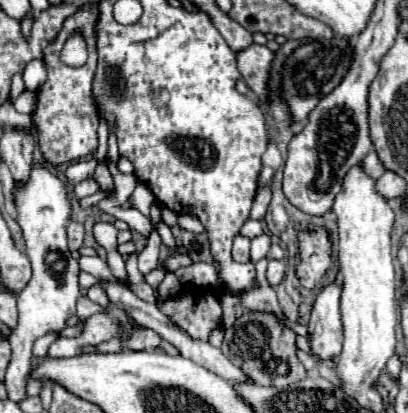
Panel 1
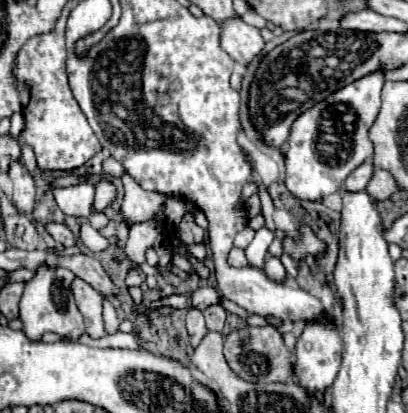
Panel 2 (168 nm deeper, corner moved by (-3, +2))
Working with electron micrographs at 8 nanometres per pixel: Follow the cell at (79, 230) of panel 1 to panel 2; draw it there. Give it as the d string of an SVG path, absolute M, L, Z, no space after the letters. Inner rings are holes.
M50 223L46 225L46 231L52 235L52 239L64 247L72 247L74 245L74 235L72 231L66 227L66 225L60 225L60 223Z

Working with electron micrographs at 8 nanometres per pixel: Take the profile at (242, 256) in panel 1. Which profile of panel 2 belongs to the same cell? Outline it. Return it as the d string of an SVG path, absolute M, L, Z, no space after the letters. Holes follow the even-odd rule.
M232 249L230 251L230 255L228 255L228 263L232 265L232 267L248 267L248 259L246 259L246 255L244 255L244 251L242 249Z

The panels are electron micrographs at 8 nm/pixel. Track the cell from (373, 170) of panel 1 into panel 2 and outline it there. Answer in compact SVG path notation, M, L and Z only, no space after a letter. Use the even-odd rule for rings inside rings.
M370 163L360 165L358 169L354 169L346 177L346 181L344 181L344 185L342 185L340 191L352 191L352 193L354 191L364 191L366 185L368 185L368 181L370 181L370 177L372 177L372 171L374 171L374 167Z

